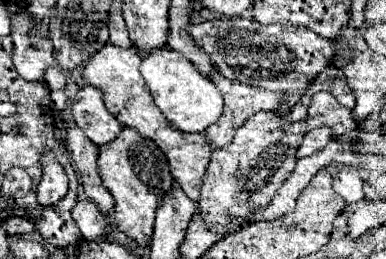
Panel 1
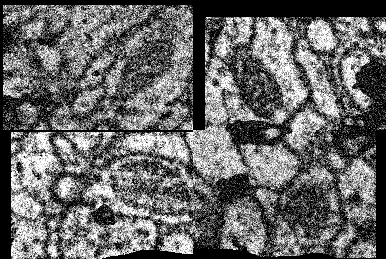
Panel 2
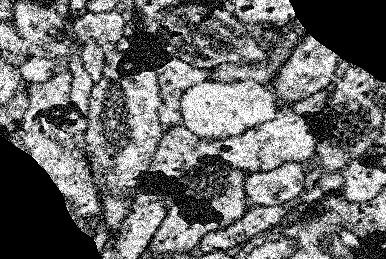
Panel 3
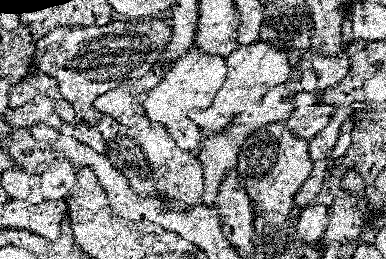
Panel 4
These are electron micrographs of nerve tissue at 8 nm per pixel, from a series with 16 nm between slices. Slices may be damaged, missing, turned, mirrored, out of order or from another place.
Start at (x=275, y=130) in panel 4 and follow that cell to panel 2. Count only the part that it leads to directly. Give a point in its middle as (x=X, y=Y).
(x=273, y=84)

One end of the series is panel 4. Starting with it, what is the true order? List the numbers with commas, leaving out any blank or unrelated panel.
4, 1, 3, 2

